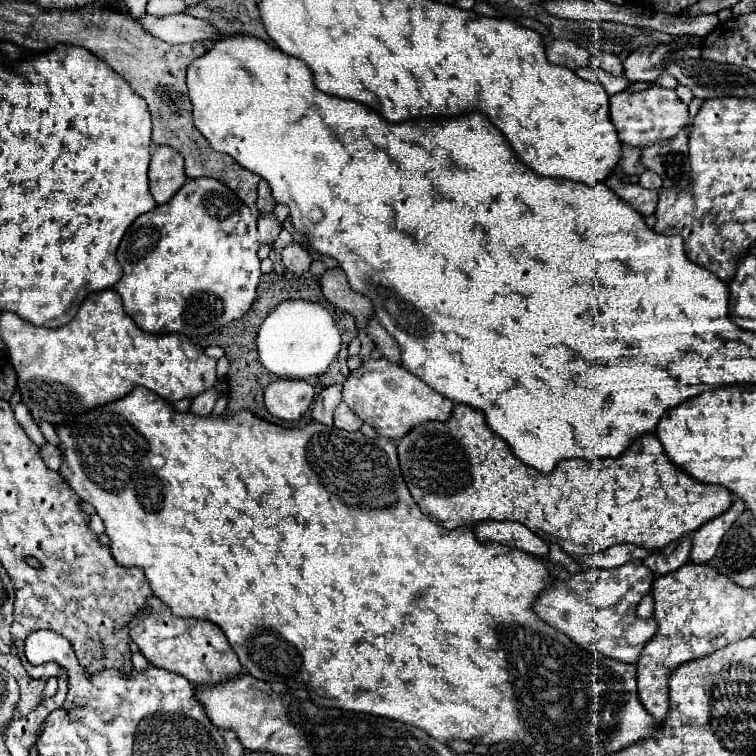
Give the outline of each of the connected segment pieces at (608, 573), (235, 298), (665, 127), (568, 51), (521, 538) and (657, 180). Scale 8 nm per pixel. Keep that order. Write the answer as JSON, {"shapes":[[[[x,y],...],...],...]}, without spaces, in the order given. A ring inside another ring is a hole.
{"shapes":[[[[640,560],[610,570],[594,568],[582,574],[568,574],[560,568],[556,586],[540,594],[534,610],[546,624],[568,634],[578,646],[596,650],[614,660],[636,664],[646,642],[650,642],[658,630],[654,618],[644,620],[636,614],[636,606],[652,590],[652,582],[654,574]]],[[[214,178],[188,180],[174,196],[152,212],[142,214],[126,230],[116,260],[122,266],[122,278],[114,290],[122,296],[124,312],[150,334],[180,332],[188,338],[206,336],[232,320],[242,318],[256,300],[260,280],[256,216],[238,196]]],[[[634,82],[624,92],[618,92],[610,98],[610,120],[618,130],[622,144],[644,148],[660,140],[672,138],[678,130],[688,124],[688,106],[680,102],[674,90],[656,86],[654,82]]],[[[552,40],[546,46],[546,58],[554,66],[578,70],[590,64],[590,54],[570,40]]],[[[482,522],[476,526],[476,536],[480,542],[496,542],[508,548],[518,548],[522,552],[534,554],[538,558],[548,556],[548,544],[536,534],[528,532],[526,526],[514,522]]],[[[646,170],[646,172],[640,174],[640,186],[642,188],[656,188],[658,190],[662,186],[662,178],[656,172]]]]}

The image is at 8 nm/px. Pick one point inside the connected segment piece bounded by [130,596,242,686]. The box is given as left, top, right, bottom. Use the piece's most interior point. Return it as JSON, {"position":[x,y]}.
{"position":[197,649]}

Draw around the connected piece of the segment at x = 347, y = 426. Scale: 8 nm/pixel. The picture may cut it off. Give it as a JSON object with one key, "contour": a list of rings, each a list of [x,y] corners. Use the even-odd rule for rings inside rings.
{"contour":[[[340,402],[334,410],[334,426],[340,430],[354,432],[354,430],[360,430],[362,420],[354,412],[350,412],[350,408],[344,402]]]}

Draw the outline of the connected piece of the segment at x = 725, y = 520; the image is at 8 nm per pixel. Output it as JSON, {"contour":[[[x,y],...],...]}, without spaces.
{"contour":[[[736,500],[728,512],[724,512],[722,516],[706,522],[698,532],[694,532],[690,562],[694,562],[694,564],[710,562],[714,558],[716,550],[718,550],[718,544],[720,544],[722,536],[734,524],[734,520],[742,514],[742,510],[744,510],[742,500]]]}

